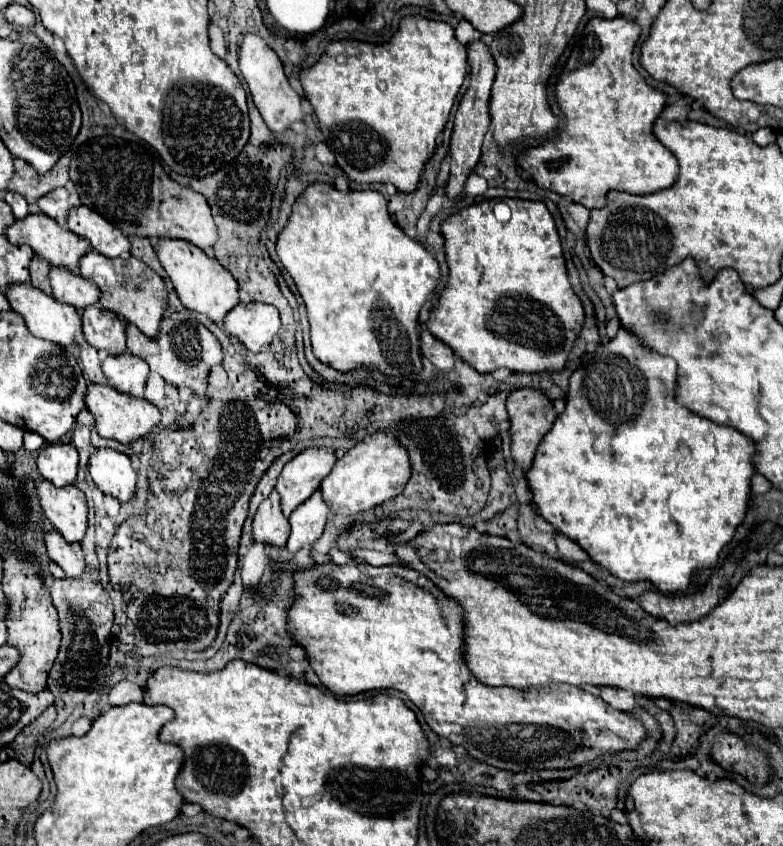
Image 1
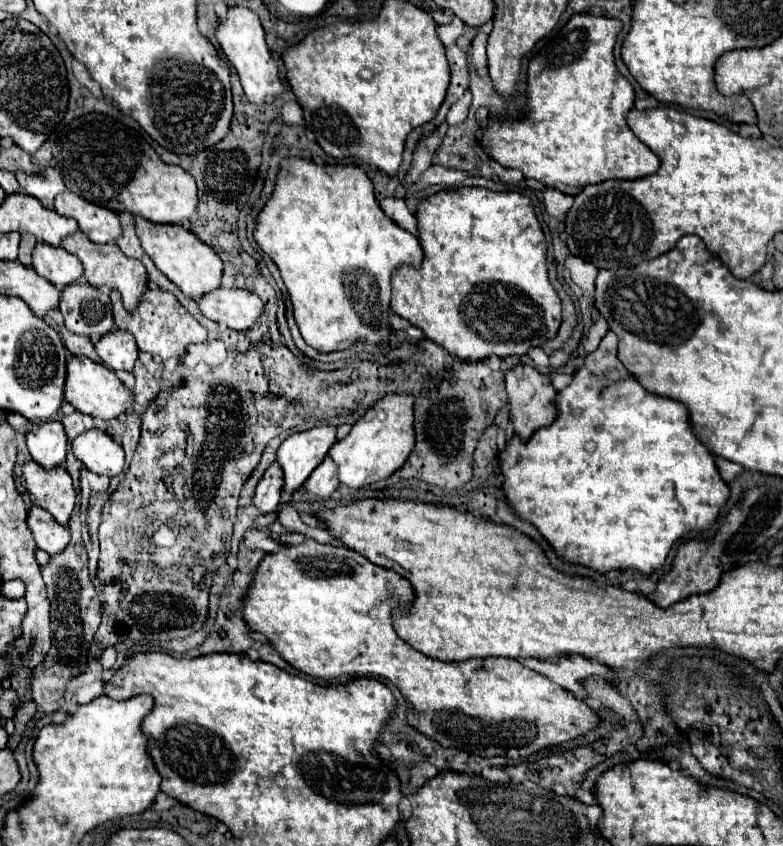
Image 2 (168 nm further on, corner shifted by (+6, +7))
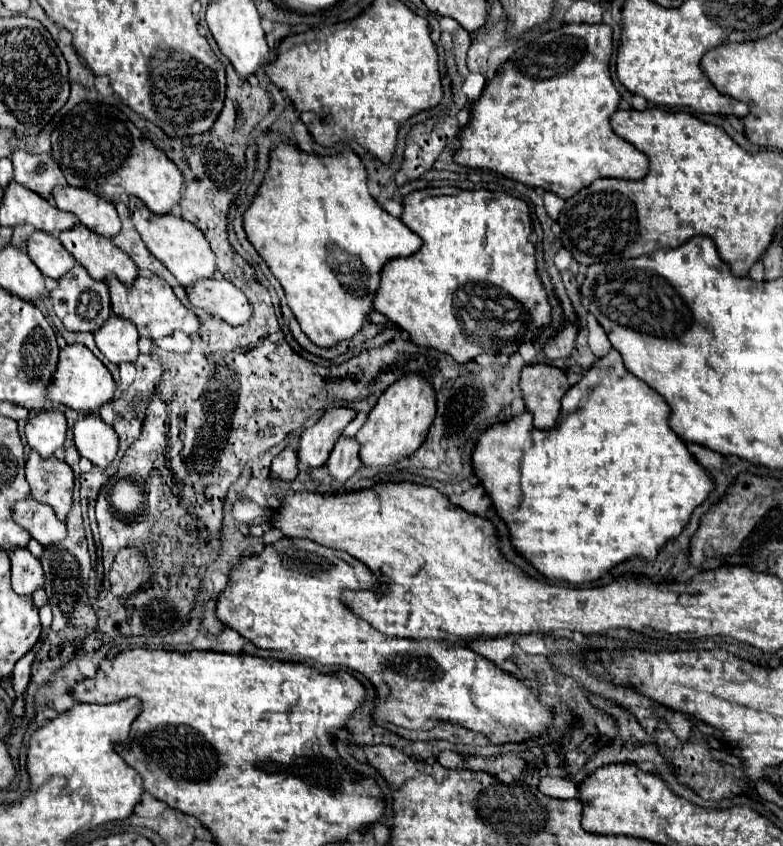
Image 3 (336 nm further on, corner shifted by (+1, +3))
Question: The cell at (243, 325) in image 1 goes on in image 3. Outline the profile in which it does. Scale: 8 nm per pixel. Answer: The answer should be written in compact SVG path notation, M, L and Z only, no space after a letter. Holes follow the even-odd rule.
M205 279L185 291L195 307L205 309L229 325L243 325L251 319L251 305L247 297L227 279Z

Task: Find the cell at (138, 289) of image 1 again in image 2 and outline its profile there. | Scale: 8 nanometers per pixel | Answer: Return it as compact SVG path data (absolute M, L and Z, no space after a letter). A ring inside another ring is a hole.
M74 233L74 235L66 237L62 241L62 247L68 253L74 253L82 261L84 277L88 279L88 283L92 287L96 287L96 289L106 287L110 291L118 291L122 295L122 303L128 311L134 311L138 307L138 303L142 301L142 295L148 289L148 273L138 259L130 259L128 255L124 255L116 243L106 243L106 245L92 243L84 233Z

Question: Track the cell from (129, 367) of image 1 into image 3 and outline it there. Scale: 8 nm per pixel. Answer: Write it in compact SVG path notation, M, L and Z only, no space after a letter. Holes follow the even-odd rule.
M111 315L111 319L107 319L107 323L103 323L103 327L95 333L99 351L115 365L123 361L133 363L137 359L137 339L139 333L135 325L129 319L119 319L117 315Z

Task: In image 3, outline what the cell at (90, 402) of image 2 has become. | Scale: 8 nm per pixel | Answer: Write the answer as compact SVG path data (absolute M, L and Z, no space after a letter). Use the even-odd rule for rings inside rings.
M81 343L65 345L59 351L59 367L55 369L55 383L51 383L51 391L47 391L47 399L53 403L61 403L75 411L95 413L103 403L115 397L115 381L107 367Z

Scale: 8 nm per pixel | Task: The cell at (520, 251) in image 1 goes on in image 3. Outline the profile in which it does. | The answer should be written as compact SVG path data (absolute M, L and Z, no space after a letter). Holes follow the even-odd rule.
M451 187L451 193L443 193L439 189L429 189L429 193L427 193L423 189L423 191L413 191L407 197L403 197L401 221L423 239L423 245L415 255L387 261L387 267L383 267L383 279L379 283L379 291L375 295L375 311L383 313L389 321L393 321L403 331L407 331L409 339L415 345L433 347L437 351L449 353L457 363L467 363L467 361L475 359L481 353L487 353L487 355L499 355L499 353L513 355L513 353L517 353L521 343L531 341L533 337L537 337L549 325L551 305L547 301L547 293L545 293L545 289L543 289L543 285L537 277L537 271L535 271L535 247L529 243L529 233L533 229L531 229L531 219L529 219L529 207L527 207L525 201L521 201L513 195L507 195L507 193L485 191L485 189L481 189L481 191L463 191L463 189L453 189Z

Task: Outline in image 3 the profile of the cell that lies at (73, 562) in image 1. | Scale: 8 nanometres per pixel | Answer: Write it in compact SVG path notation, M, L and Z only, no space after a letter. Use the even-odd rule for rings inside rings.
M31 497L15 503L13 519L29 531L33 539L37 539L43 547L59 543L67 537L65 523L59 521L49 505L43 505Z

